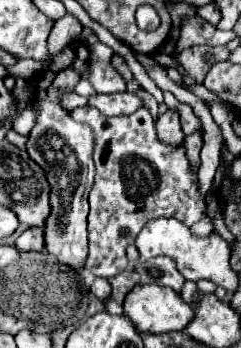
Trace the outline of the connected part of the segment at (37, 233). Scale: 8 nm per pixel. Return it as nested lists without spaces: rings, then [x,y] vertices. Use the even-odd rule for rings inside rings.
[[[27,228],[19,238],[17,238],[17,248],[19,250],[45,250],[45,234],[43,228]]]

